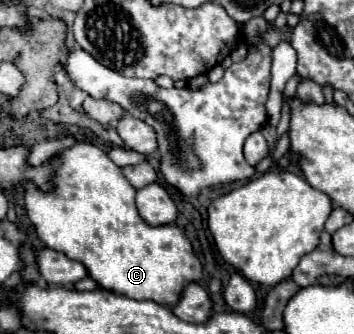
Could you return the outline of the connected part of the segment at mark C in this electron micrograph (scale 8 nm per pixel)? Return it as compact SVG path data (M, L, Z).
M78 139L52 159L58 161L52 191L44 193L32 181L24 185L26 213L46 247L84 263L102 289L160 305L168 305L180 285L202 277L202 265L186 233L178 225L150 227L144 223L134 203L136 189L100 147Z

